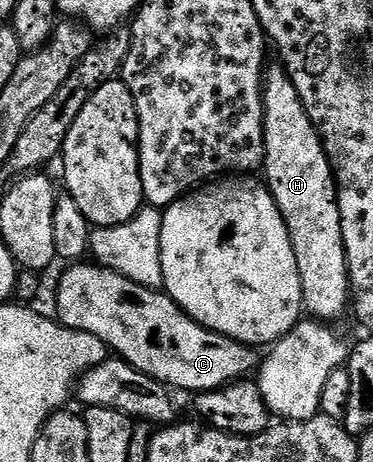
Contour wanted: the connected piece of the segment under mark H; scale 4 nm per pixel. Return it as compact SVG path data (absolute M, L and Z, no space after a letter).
M278 64L267 65L264 70L262 132L264 150L260 174L290 230L305 313L313 319L333 323L333 318L340 317L345 310L347 313L352 302L350 269L346 263L342 217L338 207L338 184L334 180L334 166L326 152L326 145L322 143L322 135L312 124L300 100L300 92L296 92L296 84L292 84L286 71Z

